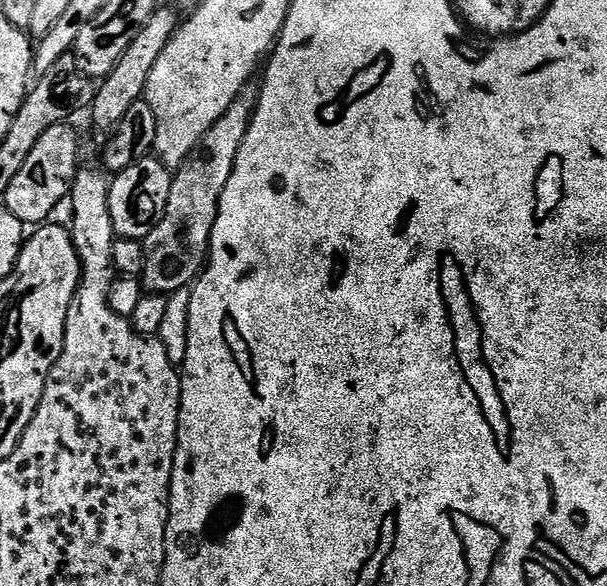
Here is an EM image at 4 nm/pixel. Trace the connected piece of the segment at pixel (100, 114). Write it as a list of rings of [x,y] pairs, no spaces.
[[[167,6],[157,8],[150,18],[150,22],[142,28],[138,34],[138,38],[134,38],[134,42],[130,44],[130,50],[126,50],[126,54],[122,54],[118,66],[108,76],[104,77],[103,80],[99,81],[96,97],[92,99],[90,105],[90,113],[92,112],[93,122],[102,131],[109,131],[108,133],[111,133],[113,130],[119,128],[120,123],[126,118],[130,106],[135,100],[143,97],[146,90],[146,82],[150,78],[150,70],[154,70],[154,62],[158,62],[162,50],[166,50],[168,39],[173,36],[178,27],[178,19],[176,20],[177,13],[173,12]]]

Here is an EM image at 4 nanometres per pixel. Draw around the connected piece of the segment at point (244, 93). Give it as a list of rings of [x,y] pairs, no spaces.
[[[247,84],[241,90],[240,97],[230,102],[230,110],[214,122],[212,129],[200,140],[200,145],[175,169],[170,202],[166,202],[166,210],[158,226],[154,226],[154,230],[150,230],[148,237],[142,241],[144,265],[139,279],[145,293],[171,294],[189,287],[199,277],[206,263],[222,190],[226,190],[226,182],[230,182],[238,150],[242,150],[242,138],[246,138],[246,130],[256,112],[259,98],[260,84]]]

